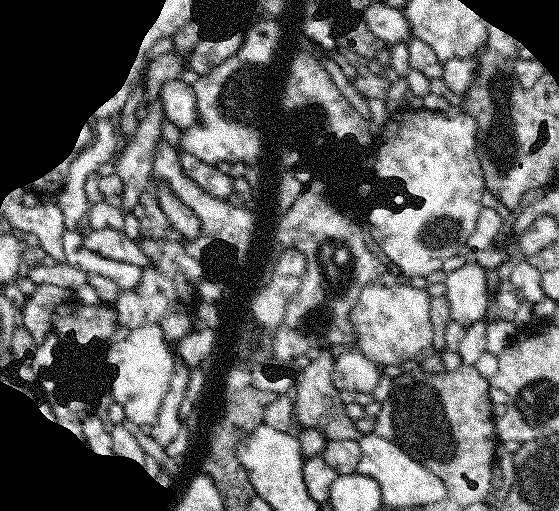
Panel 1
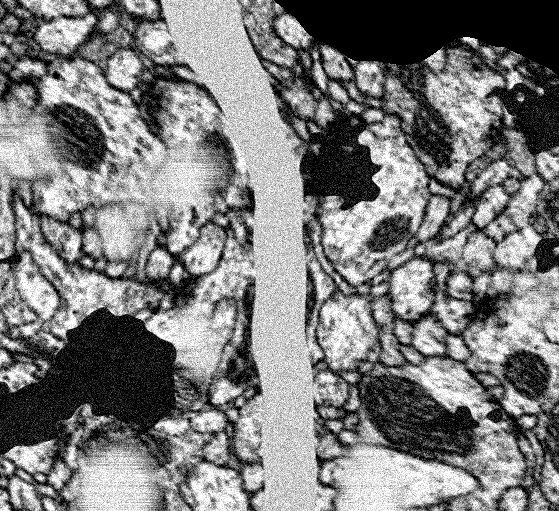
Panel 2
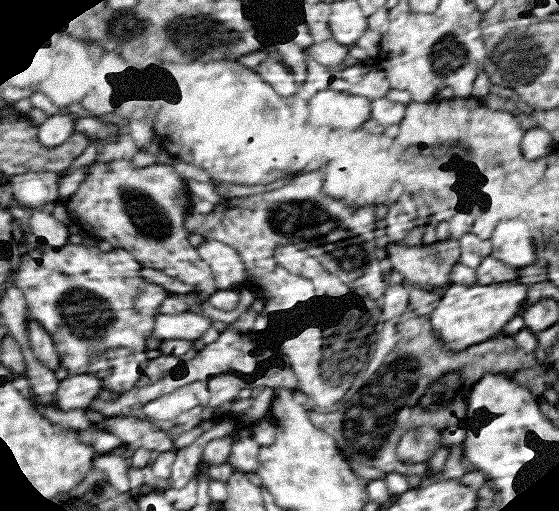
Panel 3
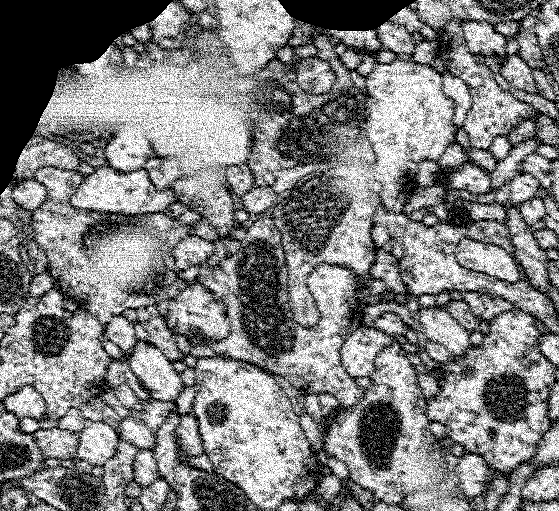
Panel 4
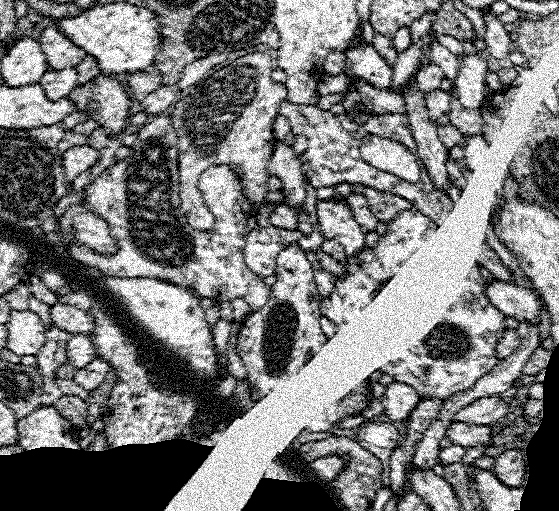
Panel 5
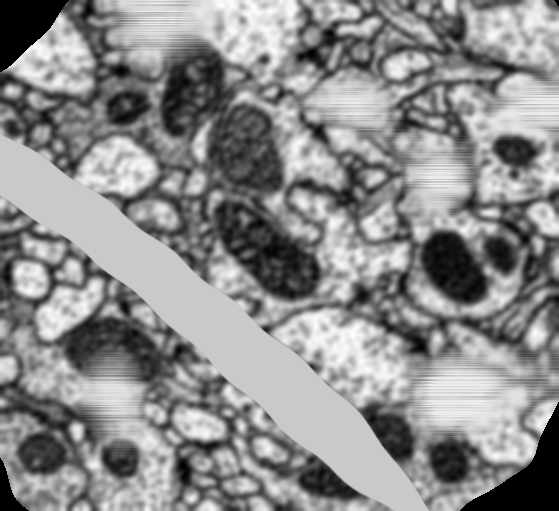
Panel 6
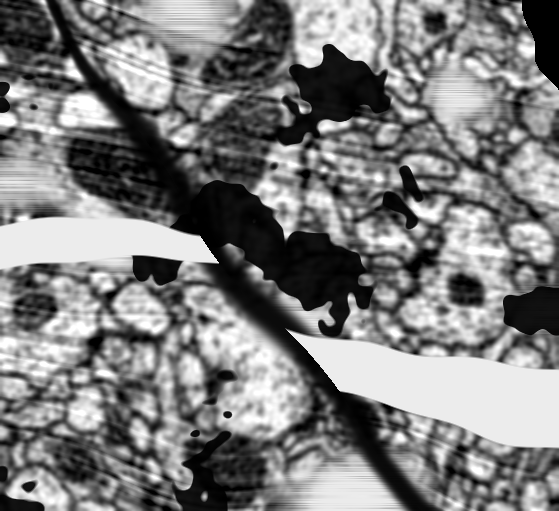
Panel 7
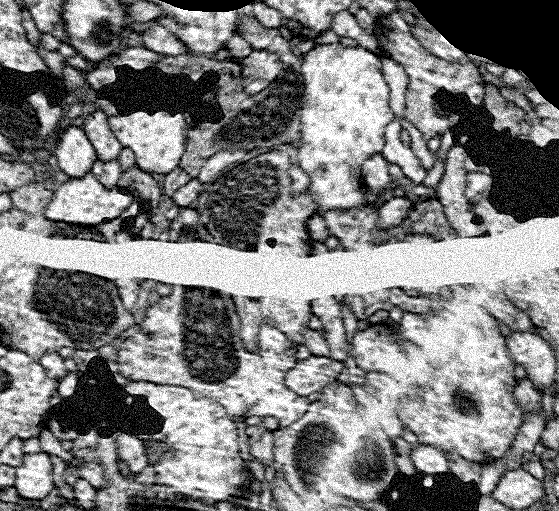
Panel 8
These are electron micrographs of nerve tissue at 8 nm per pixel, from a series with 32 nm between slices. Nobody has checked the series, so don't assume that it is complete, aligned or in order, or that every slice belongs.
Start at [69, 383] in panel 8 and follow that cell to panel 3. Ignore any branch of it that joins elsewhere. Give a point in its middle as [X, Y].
[343, 110]

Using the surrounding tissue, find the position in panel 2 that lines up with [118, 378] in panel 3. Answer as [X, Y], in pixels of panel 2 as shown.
[43, 192]

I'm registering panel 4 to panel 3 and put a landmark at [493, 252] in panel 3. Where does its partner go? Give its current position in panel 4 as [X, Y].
[150, 157]

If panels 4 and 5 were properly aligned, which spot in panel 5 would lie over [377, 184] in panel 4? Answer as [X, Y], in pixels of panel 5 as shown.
[285, 73]

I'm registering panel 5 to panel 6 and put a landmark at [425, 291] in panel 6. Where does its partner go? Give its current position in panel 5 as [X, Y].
[253, 338]

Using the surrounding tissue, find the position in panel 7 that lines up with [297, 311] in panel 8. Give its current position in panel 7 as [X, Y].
[287, 205]

